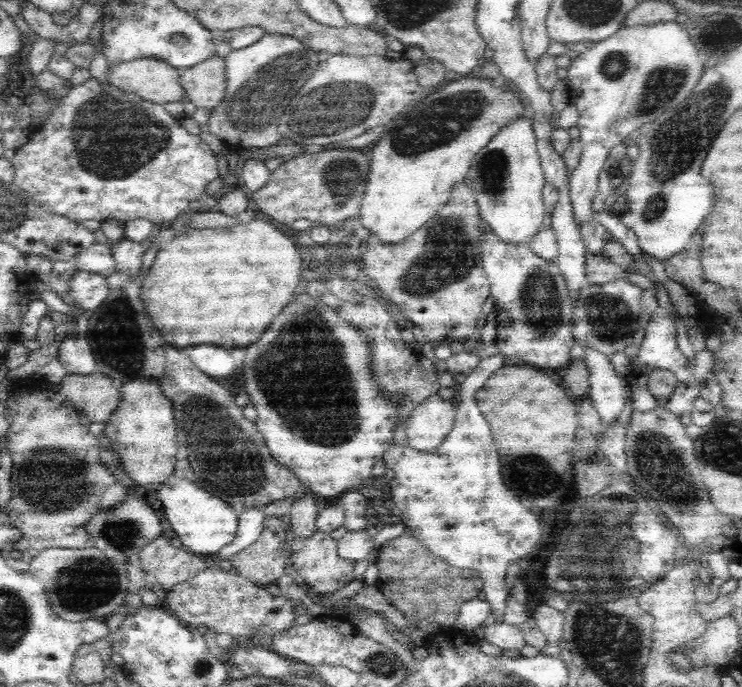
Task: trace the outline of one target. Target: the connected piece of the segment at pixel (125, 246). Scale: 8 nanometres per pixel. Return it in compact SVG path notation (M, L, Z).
M126 239L114 249L113 242L110 242L116 270L123 276L123 280L137 280L137 285L143 286L145 278L142 276L142 264L144 264L144 254L148 248L147 242L137 243Z

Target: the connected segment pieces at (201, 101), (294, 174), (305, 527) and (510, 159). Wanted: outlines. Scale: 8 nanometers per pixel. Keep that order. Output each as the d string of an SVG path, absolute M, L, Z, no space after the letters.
M214 53L208 60L182 72L185 96L202 110L216 110L226 94L226 59Z
M328 149L320 154L309 154L286 159L263 188L252 192L262 215L288 225L298 219L308 219L315 225L333 228L346 219L358 219L368 180L370 158L356 150Z
M305 493L300 500L294 502L288 527L295 540L312 538L319 531L316 520L322 506L323 503L310 493Z
M522 116L500 130L472 159L464 184L472 191L480 218L492 229L496 239L514 248L530 246L544 222L543 191L546 184L533 125Z

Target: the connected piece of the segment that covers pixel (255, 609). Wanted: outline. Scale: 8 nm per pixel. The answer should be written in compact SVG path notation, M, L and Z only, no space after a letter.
M217 566L207 567L196 578L190 578L167 591L166 599L161 605L178 616L183 624L204 626L205 630L212 630L216 636L226 634L234 640L264 637L268 628L274 634L288 633L296 626L297 612L300 610L299 601L281 593L271 595L264 587L243 579L233 568L224 571Z

